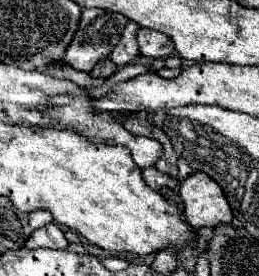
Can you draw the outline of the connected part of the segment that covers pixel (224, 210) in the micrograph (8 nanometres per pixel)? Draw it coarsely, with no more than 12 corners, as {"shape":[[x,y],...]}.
{"shape":[[203,171],[179,197],[195,229],[233,219],[223,189]]}

